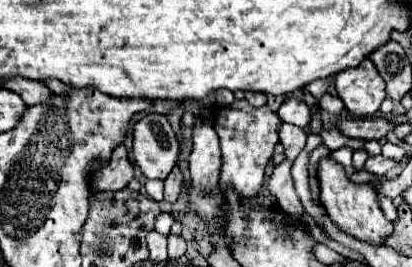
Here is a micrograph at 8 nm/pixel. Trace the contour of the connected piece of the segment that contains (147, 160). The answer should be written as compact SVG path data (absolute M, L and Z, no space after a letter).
M148 114L136 122L132 154L146 178L166 180L178 158L178 140L166 116Z

